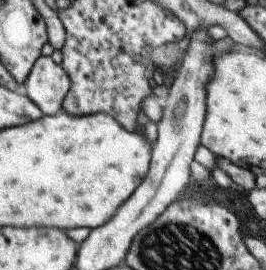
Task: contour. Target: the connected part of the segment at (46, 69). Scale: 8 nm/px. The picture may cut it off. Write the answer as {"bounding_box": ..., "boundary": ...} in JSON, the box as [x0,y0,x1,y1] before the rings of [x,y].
{"bounding_box":[23,56,71,116],"boundary":[[[38,56],[23,81],[24,95],[44,116],[60,111],[62,100],[71,87],[67,73],[50,56]]]}

